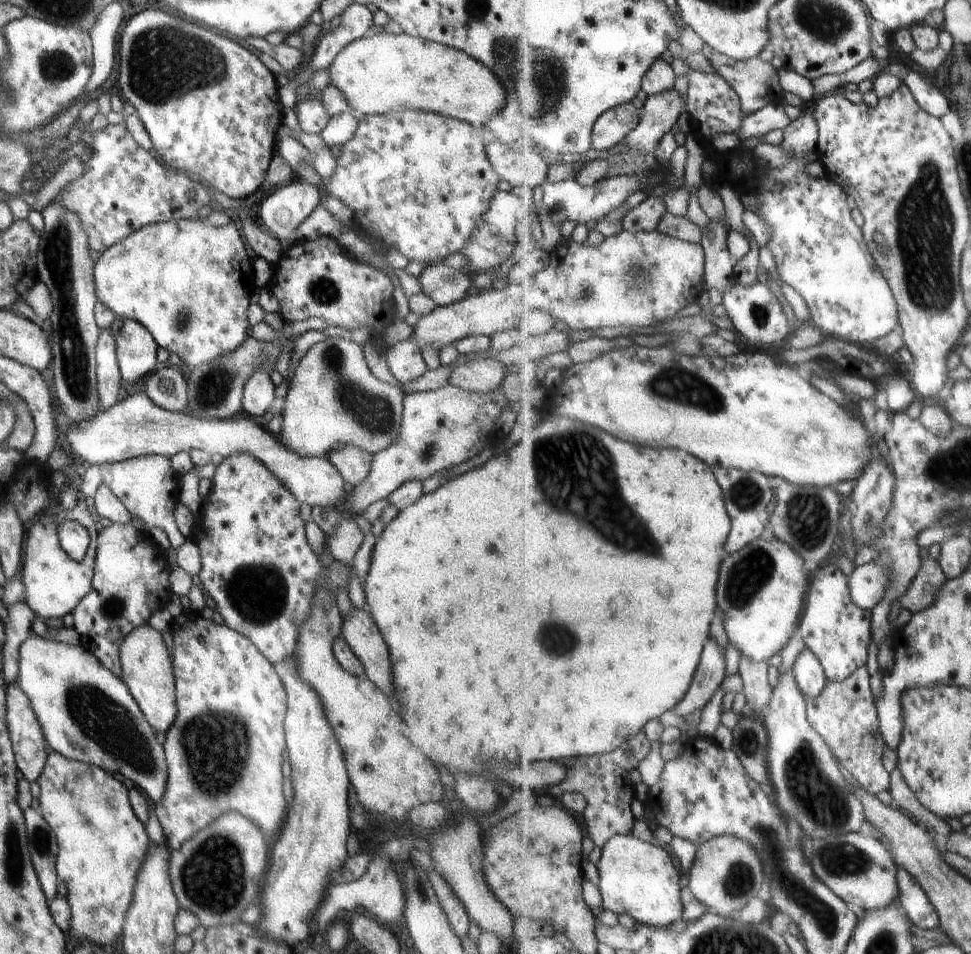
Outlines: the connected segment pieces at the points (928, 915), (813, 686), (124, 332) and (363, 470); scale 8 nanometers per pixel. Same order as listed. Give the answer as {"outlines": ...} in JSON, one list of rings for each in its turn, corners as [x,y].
{"outlines":[[[[902,866],[899,867],[898,882],[901,885],[901,904],[913,924],[924,930],[940,927],[942,917],[921,881]]],[[[810,646],[802,650],[802,656],[794,666],[794,674],[797,676],[800,688],[812,698],[818,698],[828,686],[829,678],[825,666]]],[[[124,319],[114,338],[116,358],[121,376],[126,382],[138,382],[156,368],[159,346],[138,321]]],[[[344,446],[344,448],[332,450],[326,458],[334,468],[338,469],[340,476],[352,486],[362,484],[364,478],[368,476],[373,462],[372,455],[354,446]]]]}

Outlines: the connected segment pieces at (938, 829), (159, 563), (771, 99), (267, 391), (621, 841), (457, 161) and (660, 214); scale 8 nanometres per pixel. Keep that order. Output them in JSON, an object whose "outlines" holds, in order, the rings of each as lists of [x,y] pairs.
{"outlines":[[[[899,766],[894,772],[890,772],[889,793],[891,794],[895,806],[912,814],[916,821],[920,824],[924,824],[924,826],[928,828],[928,831],[951,837],[952,830],[947,824],[947,821],[944,821],[932,811],[925,808],[903,778]]],[[[134,521],[112,523],[99,532],[91,589],[72,612],[73,628],[80,635],[82,648],[92,652],[121,681],[120,645],[135,628],[148,623],[153,613],[167,608],[171,569],[167,551]]],[[[716,51],[709,62],[737,89],[745,112],[755,113],[776,102],[772,74],[778,73],[778,70],[770,61],[760,57],[736,60]]],[[[256,370],[243,388],[242,408],[250,416],[264,416],[274,401],[275,386],[270,375],[264,370]]],[[[633,834],[614,836],[608,846],[603,850],[600,861],[596,864],[599,870],[599,890],[603,897],[604,908],[618,914],[629,914],[638,924],[652,925],[655,927],[670,927],[676,920],[684,919],[686,904],[680,878],[683,870],[676,868],[672,862],[672,854],[664,846],[656,846],[644,842]]],[[[406,110],[406,112],[389,112],[381,115],[364,115],[359,118],[354,136],[347,140],[346,144],[342,144],[342,154],[336,160],[336,170],[334,170],[332,178],[323,184],[326,186],[327,194],[350,206],[356,227],[360,228],[371,240],[374,240],[374,243],[384,241],[388,248],[398,250],[410,262],[420,262],[424,267],[428,267],[435,263],[441,263],[446,256],[460,252],[468,244],[470,234],[477,227],[478,220],[488,212],[492,196],[504,188],[500,176],[494,172],[492,164],[486,158],[485,145],[486,141],[478,128],[467,122],[438,113]]],[[[652,195],[627,213],[623,228],[630,232],[655,231],[662,224],[666,212],[668,204],[662,200],[662,196]]]]}

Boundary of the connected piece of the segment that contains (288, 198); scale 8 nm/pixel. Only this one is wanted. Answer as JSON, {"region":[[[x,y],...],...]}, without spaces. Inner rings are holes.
{"region":[[[291,180],[263,200],[260,217],[264,226],[278,240],[295,241],[296,228],[316,210],[320,204],[322,192],[308,181]]]}

